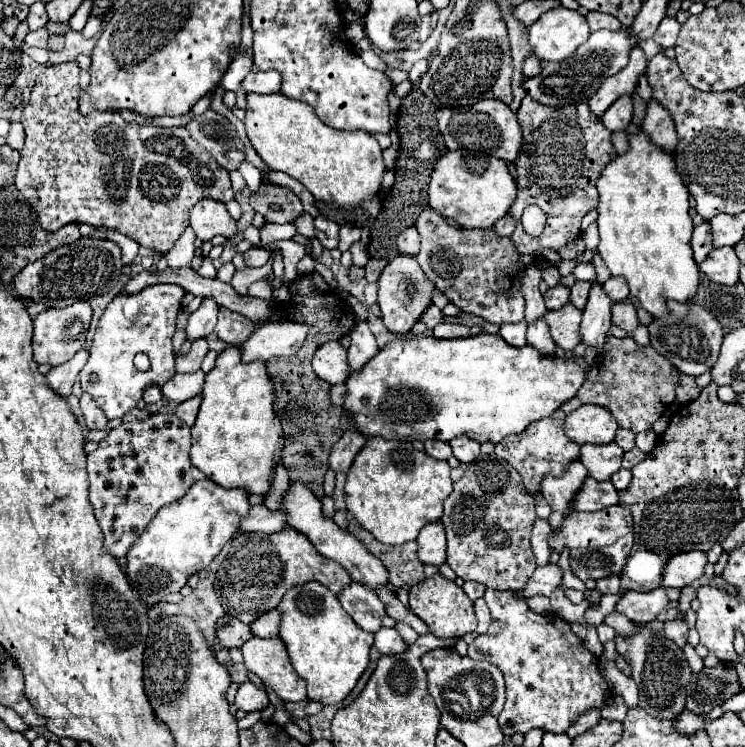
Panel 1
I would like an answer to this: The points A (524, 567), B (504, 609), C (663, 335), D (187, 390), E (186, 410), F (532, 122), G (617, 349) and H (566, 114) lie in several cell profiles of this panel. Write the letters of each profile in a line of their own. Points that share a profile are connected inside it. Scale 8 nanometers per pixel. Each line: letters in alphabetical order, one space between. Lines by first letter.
A
B
C
D
E
F H
G

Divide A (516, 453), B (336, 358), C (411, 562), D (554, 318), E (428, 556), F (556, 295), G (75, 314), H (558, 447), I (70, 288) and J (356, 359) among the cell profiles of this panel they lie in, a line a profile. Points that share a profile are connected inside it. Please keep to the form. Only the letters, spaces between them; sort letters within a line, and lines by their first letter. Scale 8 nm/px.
A H
B
C
D
E
F
G
I
J

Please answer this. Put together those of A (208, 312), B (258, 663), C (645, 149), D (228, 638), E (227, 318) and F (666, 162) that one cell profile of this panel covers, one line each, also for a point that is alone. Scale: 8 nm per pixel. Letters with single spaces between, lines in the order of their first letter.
A
B
C F
D
E

